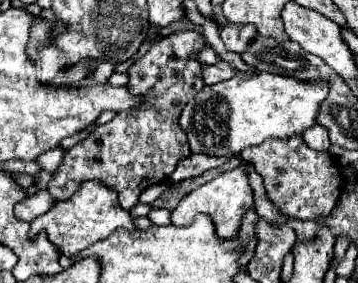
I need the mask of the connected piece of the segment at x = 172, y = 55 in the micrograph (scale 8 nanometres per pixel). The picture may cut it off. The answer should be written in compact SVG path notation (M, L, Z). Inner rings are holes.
M178 31L178 33L164 37L140 61L136 61L136 65L132 65L128 69L128 75L130 75L128 89L134 95L144 97L142 105L138 109L128 109L128 111L118 113L110 123L96 127L88 139L80 141L72 149L68 149L64 155L64 163L54 173L54 179L48 185L50 195L58 201L66 201L66 197L70 197L70 193L74 193L74 189L78 189L78 185L82 185L82 181L102 181L108 189L114 189L118 193L120 205L124 209L132 209L138 203L138 197L144 189L148 189L150 185L156 185L160 181L166 181L172 175L172 171L176 169L178 159L190 155L190 145L188 145L184 129L178 125L178 117L180 117L182 109L186 107L186 103L198 91L204 89L202 63L198 61L198 53L204 47L206 47L206 39L198 31Z

